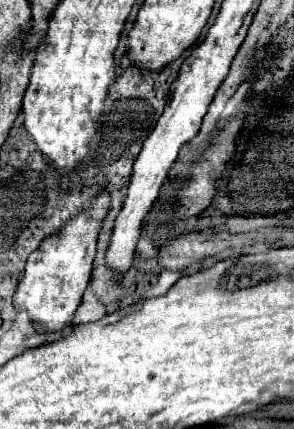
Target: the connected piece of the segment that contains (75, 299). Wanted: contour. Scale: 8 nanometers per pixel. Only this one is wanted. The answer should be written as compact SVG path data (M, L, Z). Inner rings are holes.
M107 192L95 198L95 204L87 204L87 208L71 218L71 222L61 228L59 234L53 234L41 242L41 246L27 258L27 266L23 278L13 294L15 312L27 312L33 324L39 324L45 334L61 332L71 324L75 310L81 304L83 292L89 284L95 244L99 234L99 220L107 214Z

